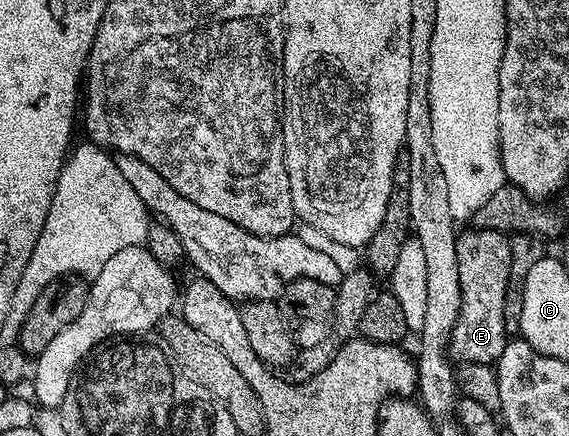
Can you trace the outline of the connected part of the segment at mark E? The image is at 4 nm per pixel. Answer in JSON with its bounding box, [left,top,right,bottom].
[448,228,510,363]

